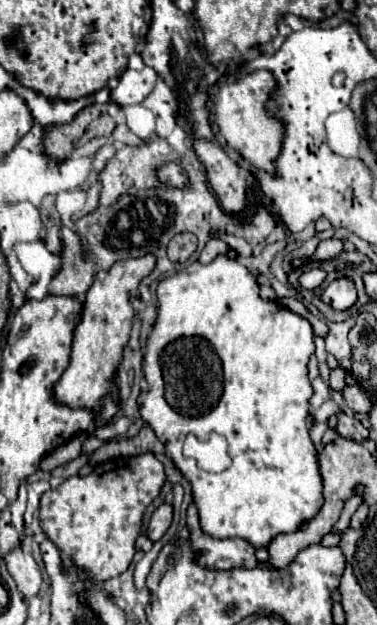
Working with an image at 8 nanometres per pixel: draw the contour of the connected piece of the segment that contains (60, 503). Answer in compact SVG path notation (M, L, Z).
M152 452L116 460L114 468L108 466L106 470L94 470L88 476L70 476L58 488L48 490L40 498L42 530L64 554L68 554L76 562L76 566L86 570L92 580L104 582L112 576L122 574L130 566L132 556L136 552L134 544L142 528L142 516L146 508L152 504L152 500L160 494L164 480L164 466Z

